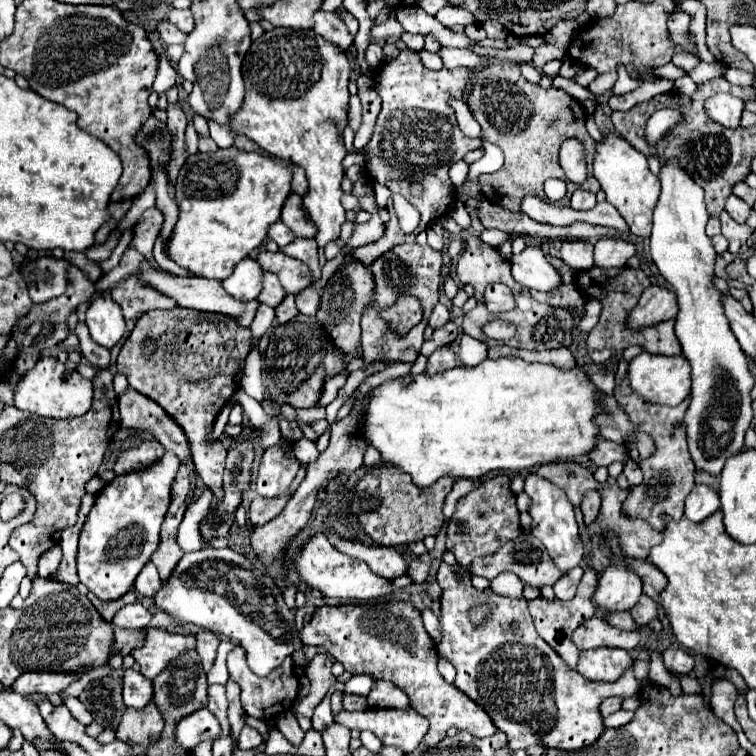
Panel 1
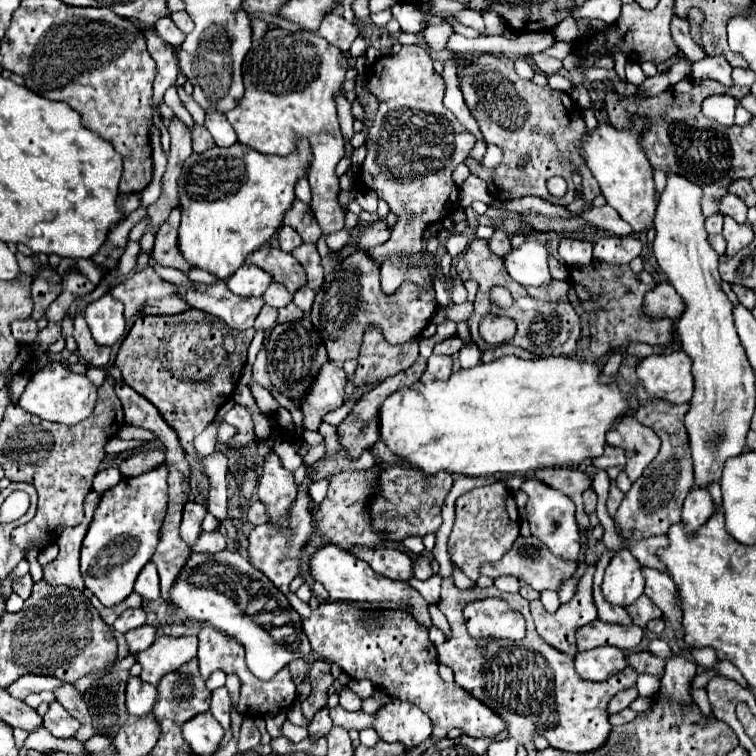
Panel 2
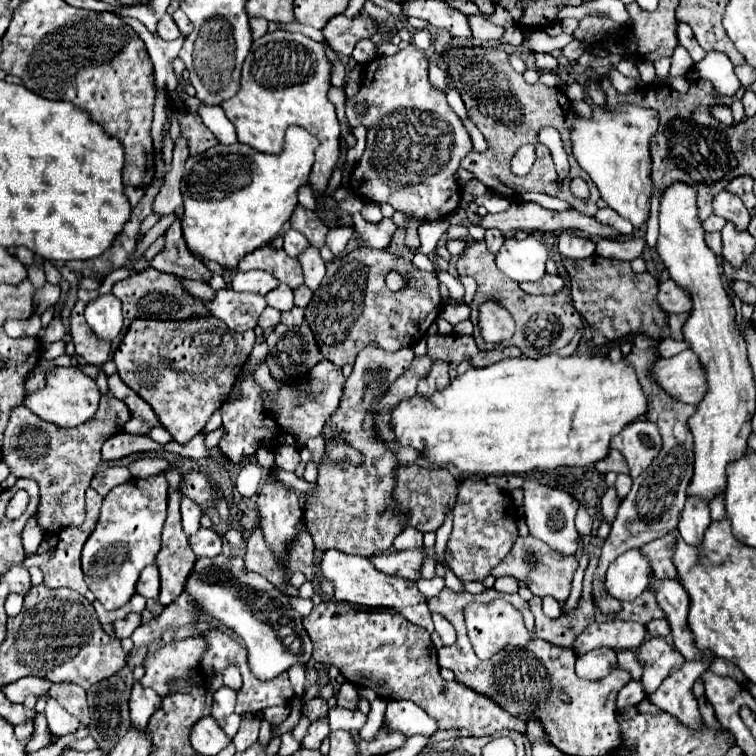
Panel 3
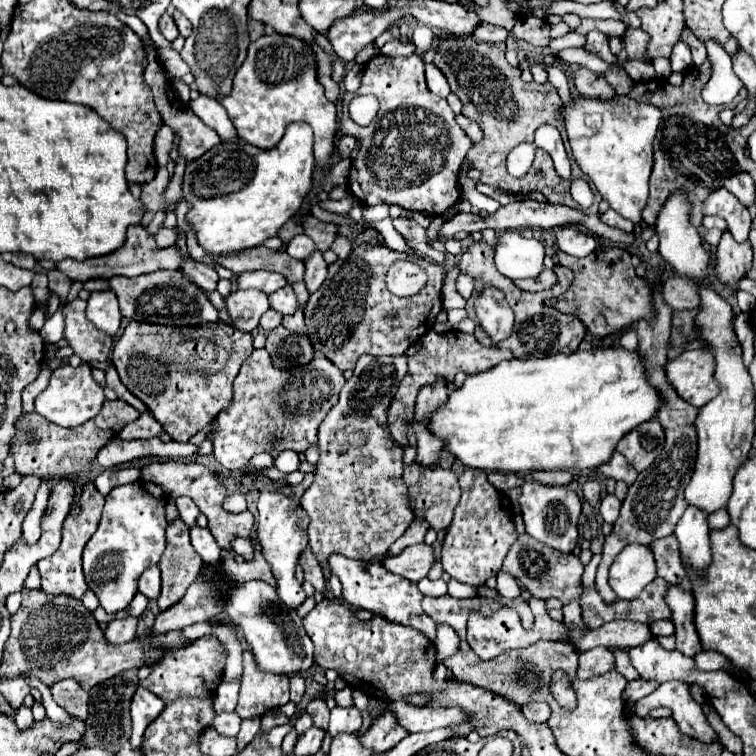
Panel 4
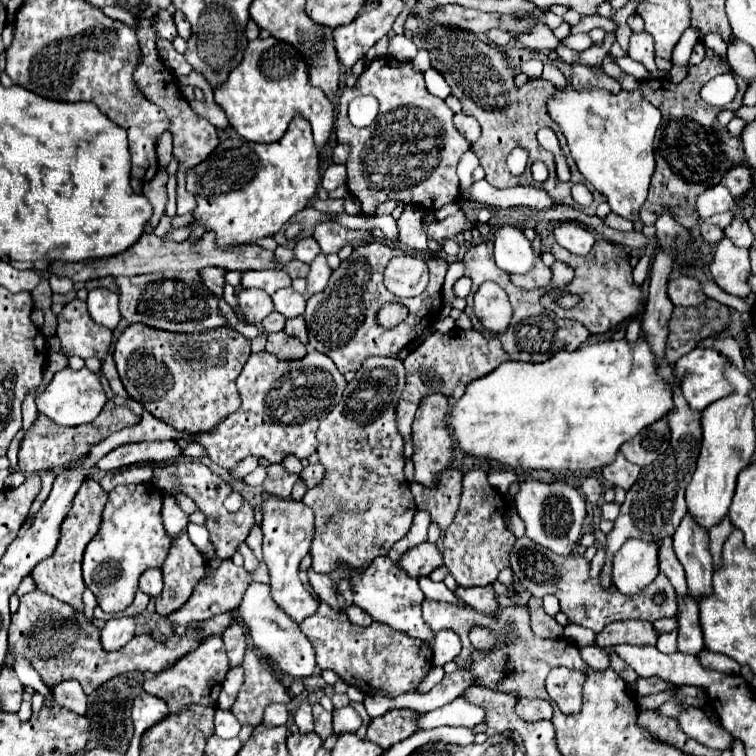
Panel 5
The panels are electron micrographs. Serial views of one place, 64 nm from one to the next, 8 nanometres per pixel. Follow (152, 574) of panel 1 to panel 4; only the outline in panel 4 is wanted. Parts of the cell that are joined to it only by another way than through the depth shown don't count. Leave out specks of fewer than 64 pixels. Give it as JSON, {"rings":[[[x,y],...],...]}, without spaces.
{"rings":[[[158,566],[144,570],[144,574],[140,576],[140,582],[138,582],[138,590],[144,596],[148,596],[150,600],[158,598],[158,594],[160,594],[160,568]]]}

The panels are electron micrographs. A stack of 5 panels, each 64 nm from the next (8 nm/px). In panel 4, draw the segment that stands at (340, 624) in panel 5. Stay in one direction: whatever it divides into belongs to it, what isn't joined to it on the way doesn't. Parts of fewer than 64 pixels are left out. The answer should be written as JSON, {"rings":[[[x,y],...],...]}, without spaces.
{"rings":[[[322,600],[302,620],[306,634],[314,642],[314,660],[320,668],[336,670],[344,682],[368,694],[370,698],[396,702],[412,692],[438,692],[448,682],[434,682],[432,672],[436,666],[436,648],[414,628],[388,624],[388,620],[374,616],[370,622],[360,622],[350,614],[348,606],[334,600]]]}

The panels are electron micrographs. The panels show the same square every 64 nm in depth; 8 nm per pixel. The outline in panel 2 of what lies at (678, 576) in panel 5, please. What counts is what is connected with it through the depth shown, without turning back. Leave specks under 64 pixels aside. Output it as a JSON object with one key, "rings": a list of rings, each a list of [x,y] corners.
{"rings":[[[652,536],[652,538],[648,538],[648,540],[640,540],[640,542],[636,542],[636,544],[630,544],[628,546],[628,550],[644,564],[644,566],[648,566],[648,568],[656,568],[656,570],[660,570],[660,572],[666,572],[666,566],[660,562],[660,558],[658,558],[658,550],[660,548],[668,548],[668,536]]]}

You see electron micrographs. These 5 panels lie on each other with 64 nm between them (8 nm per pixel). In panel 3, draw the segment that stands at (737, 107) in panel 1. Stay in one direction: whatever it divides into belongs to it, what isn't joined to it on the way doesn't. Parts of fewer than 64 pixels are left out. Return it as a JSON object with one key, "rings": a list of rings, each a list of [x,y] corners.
{"rings":[[[716,105],[711,108],[711,114],[719,122],[724,124],[732,124],[732,111],[726,105]]]}

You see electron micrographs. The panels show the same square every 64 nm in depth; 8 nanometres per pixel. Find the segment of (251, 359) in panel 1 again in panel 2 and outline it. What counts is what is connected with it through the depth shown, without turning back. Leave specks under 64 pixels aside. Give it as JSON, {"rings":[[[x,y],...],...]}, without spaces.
{"rings":[[[250,382],[250,390],[252,390],[252,396],[256,398],[256,404],[262,410],[262,414],[274,414],[280,410],[280,404],[272,398],[272,394],[266,388],[258,386],[256,382]]]}

